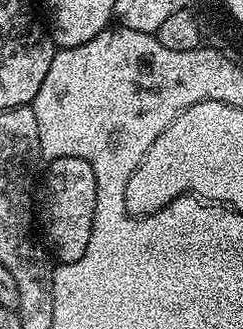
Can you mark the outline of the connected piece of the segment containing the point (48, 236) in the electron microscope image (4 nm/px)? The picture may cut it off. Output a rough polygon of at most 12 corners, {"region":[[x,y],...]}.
{"region":[[83,157],[48,160],[39,227],[58,264],[87,253],[95,169]]}

